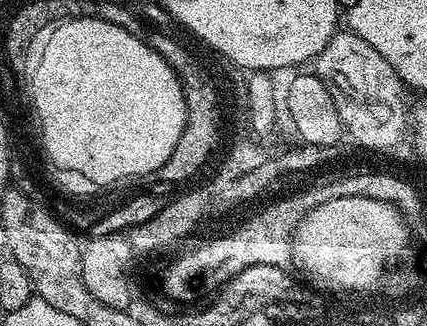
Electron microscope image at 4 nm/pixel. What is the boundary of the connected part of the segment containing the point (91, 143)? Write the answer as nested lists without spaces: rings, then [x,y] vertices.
[[[81,24],[62,27],[59,34],[50,42],[47,53],[43,57],[39,57],[35,65],[39,69],[39,75],[35,77],[35,98],[41,107],[43,138],[49,139],[49,151],[57,158],[57,163],[65,163],[66,166],[83,172],[83,177],[96,180],[101,185],[117,183],[120,179],[133,179],[136,175],[149,175],[152,171],[153,173],[160,172],[161,167],[171,157],[176,143],[180,139],[180,134],[183,133],[185,101],[182,83],[176,72],[163,56],[145,43],[144,38],[132,41],[129,39],[129,35],[106,25]]]

